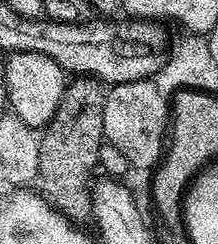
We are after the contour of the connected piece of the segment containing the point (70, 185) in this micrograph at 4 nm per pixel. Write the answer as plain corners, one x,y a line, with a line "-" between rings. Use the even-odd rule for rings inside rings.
80,75
69,80
64,94
53,113
43,126
40,138
40,173
45,195
57,209
70,219
92,217
90,180
92,168
99,166
98,151
104,140
102,111
104,110
105,86
91,75

